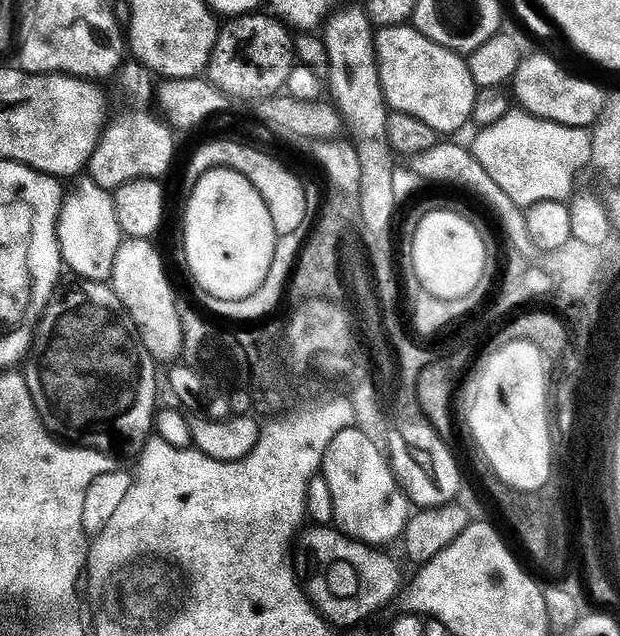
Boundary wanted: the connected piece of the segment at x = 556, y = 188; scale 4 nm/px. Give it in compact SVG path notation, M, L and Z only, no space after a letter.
M521 110L507 112L504 118L500 118L500 122L481 129L477 134L479 136L472 145L474 156L504 193L525 210L540 202L569 201L576 192L574 179L578 176L578 170L587 167L593 158L593 138L587 129L565 128L562 124L551 120L540 120L529 112Z

